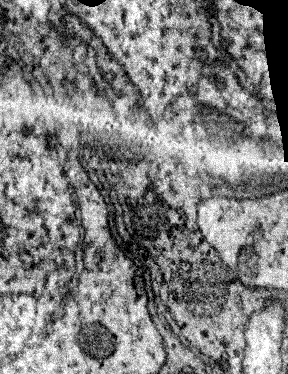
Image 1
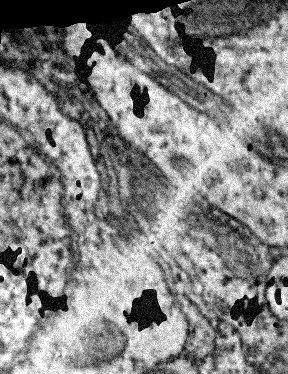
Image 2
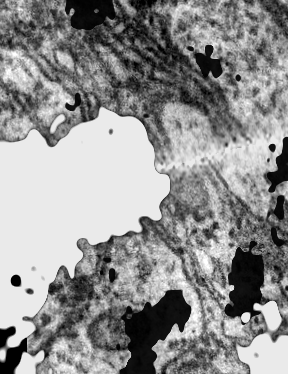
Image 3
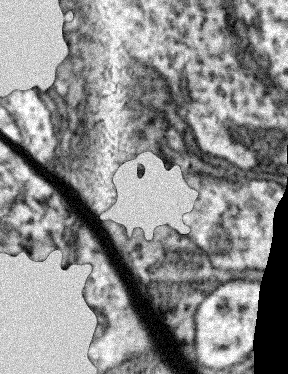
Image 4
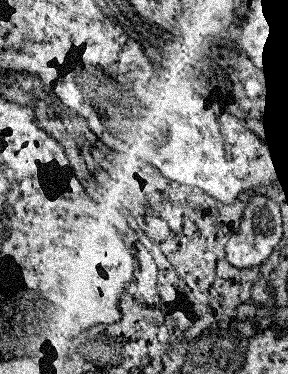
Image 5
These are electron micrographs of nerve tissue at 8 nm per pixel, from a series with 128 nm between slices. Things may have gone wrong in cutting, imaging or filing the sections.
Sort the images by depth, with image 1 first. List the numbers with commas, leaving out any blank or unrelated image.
1, 4, 3, 2, 5

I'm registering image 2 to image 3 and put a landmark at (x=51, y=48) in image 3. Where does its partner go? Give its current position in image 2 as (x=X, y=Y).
(x=57, y=68)

